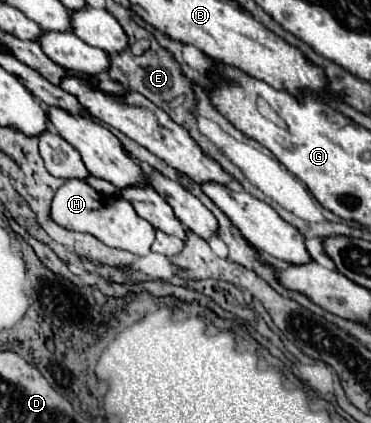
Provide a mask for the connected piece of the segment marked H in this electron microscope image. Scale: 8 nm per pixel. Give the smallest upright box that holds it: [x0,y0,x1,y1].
[51,179,155,255]

